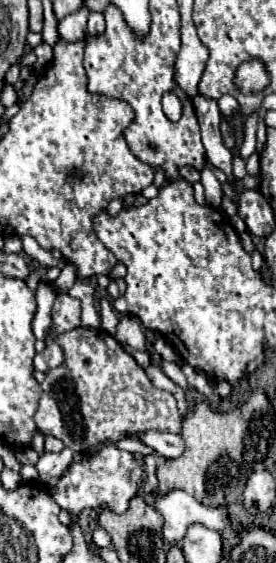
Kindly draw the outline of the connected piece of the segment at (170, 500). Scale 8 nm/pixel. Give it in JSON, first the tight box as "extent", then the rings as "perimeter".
{"extent":[154,490,228,546],"perimeter":[[[174,490],[154,502],[154,508],[164,516],[162,538],[168,546],[180,542],[190,524],[204,524],[210,530],[222,532],[226,528],[228,516],[220,508],[200,506],[196,498],[182,490]]]}

